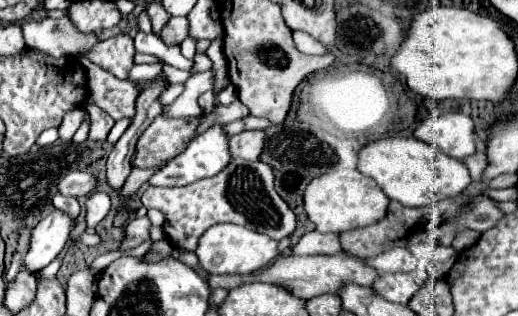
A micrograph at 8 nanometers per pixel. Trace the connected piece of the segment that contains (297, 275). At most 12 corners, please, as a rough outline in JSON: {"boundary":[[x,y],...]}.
{"boundary":[[280,255],[252,275],[210,275],[212,289],[280,285],[298,299],[372,285],[348,255]]}

